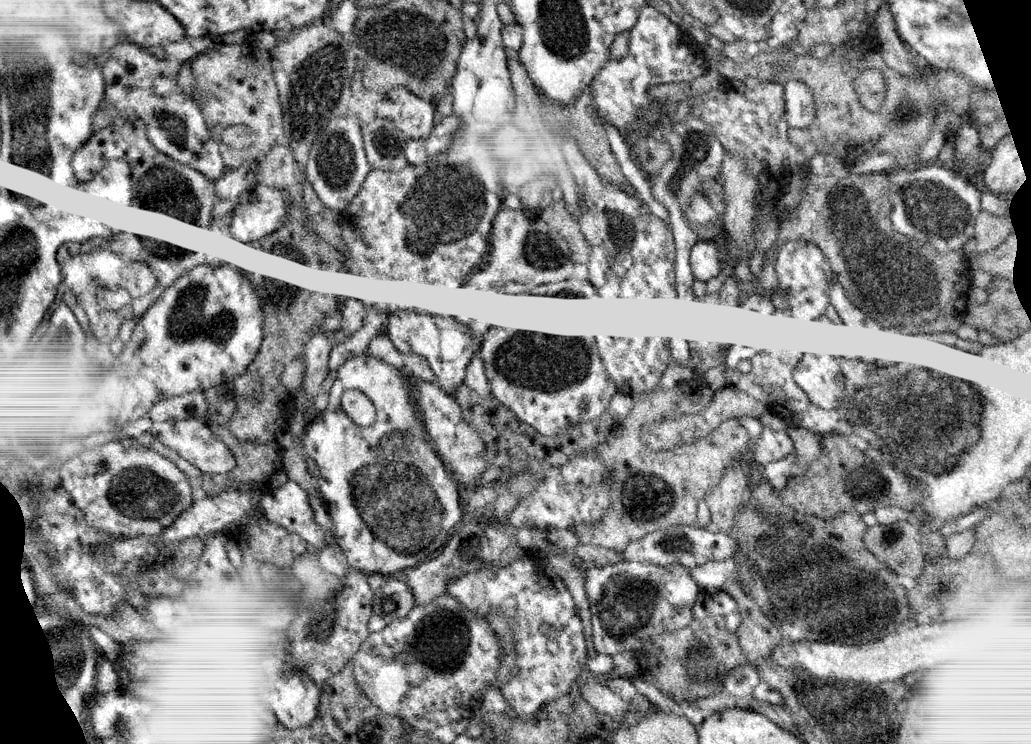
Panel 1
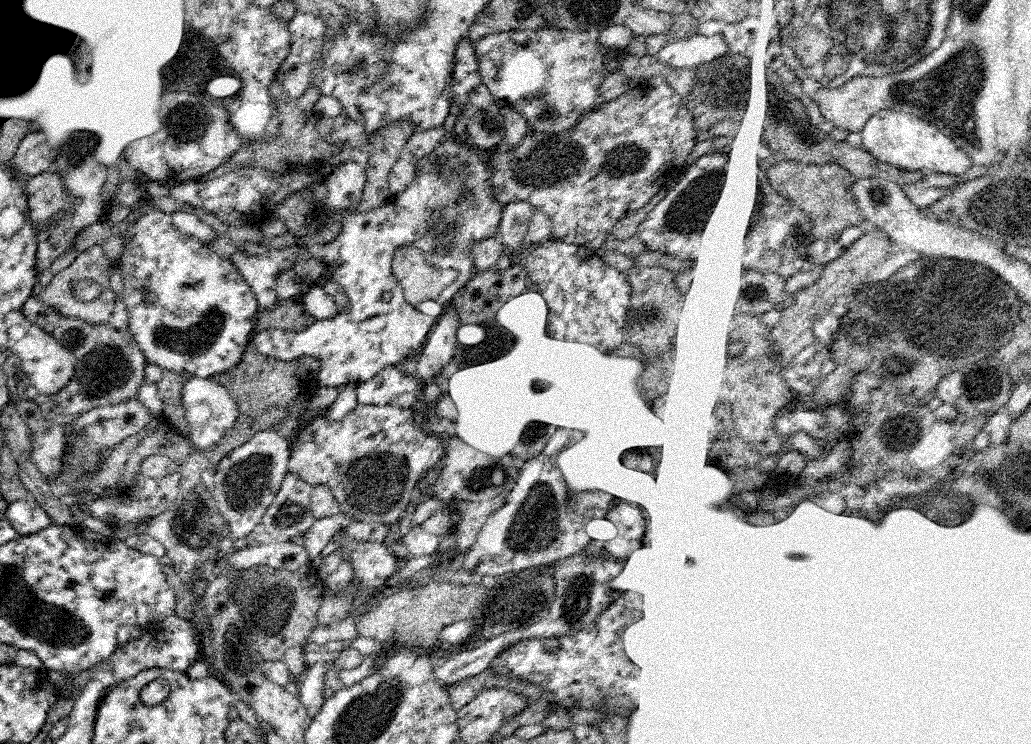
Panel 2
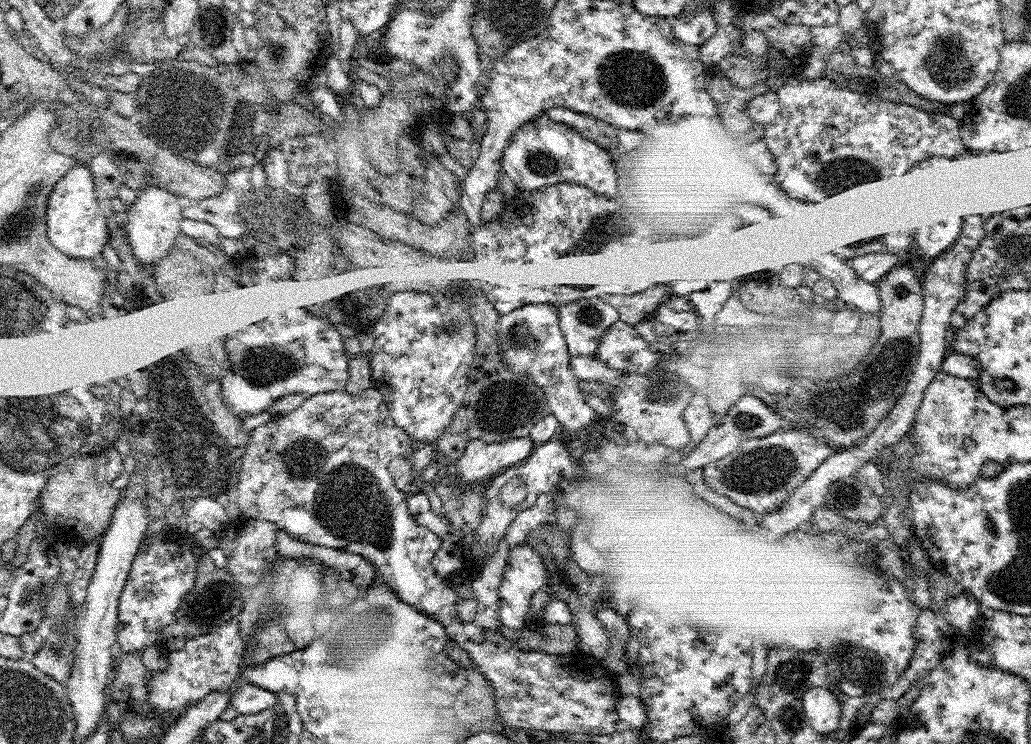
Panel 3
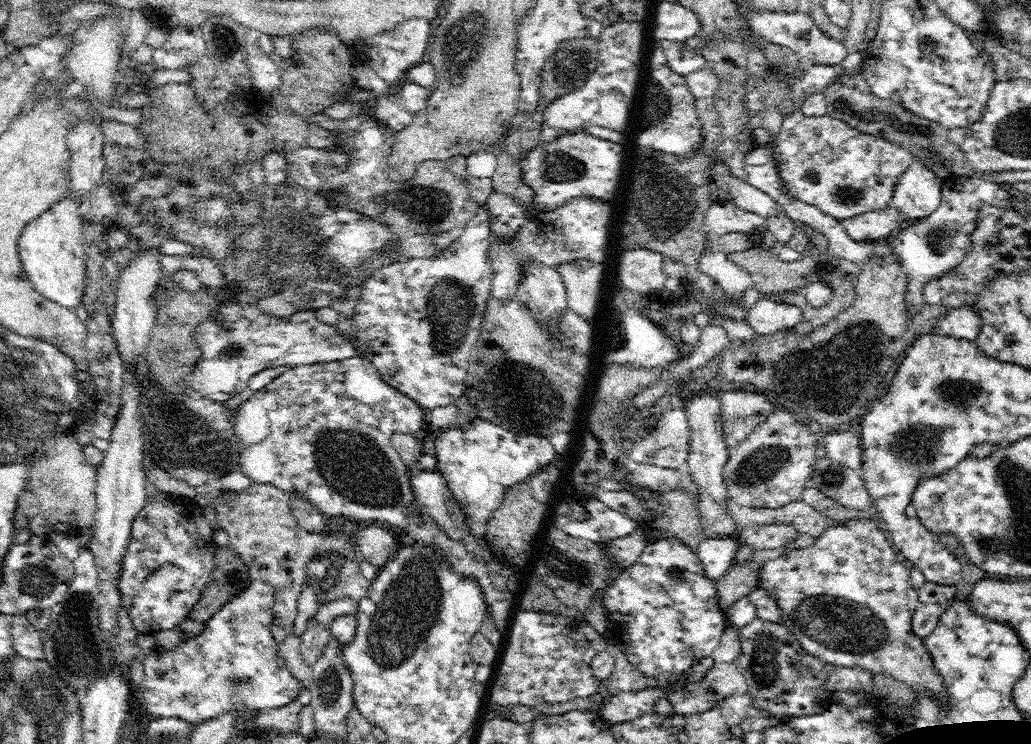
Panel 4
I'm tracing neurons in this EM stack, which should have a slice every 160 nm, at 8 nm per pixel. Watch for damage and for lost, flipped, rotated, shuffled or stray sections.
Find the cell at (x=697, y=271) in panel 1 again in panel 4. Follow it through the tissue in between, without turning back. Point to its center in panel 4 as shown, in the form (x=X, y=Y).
(x=577, y=165)

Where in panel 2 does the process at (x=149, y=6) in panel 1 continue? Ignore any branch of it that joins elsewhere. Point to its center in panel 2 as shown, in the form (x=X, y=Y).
(x=26, y=517)

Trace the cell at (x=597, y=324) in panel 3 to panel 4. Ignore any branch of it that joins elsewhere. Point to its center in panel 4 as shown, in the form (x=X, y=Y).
(x=590, y=285)

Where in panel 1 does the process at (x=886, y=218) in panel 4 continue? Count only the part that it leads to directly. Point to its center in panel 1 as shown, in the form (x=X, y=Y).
(x=424, y=227)

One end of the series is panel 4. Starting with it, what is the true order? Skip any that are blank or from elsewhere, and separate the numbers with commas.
4, 3, 2, 1

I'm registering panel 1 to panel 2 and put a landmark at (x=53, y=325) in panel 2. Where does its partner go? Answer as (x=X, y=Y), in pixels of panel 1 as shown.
(x=98, y=252)

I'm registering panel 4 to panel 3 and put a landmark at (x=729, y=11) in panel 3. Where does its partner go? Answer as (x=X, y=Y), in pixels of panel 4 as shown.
(x=728, y=41)

